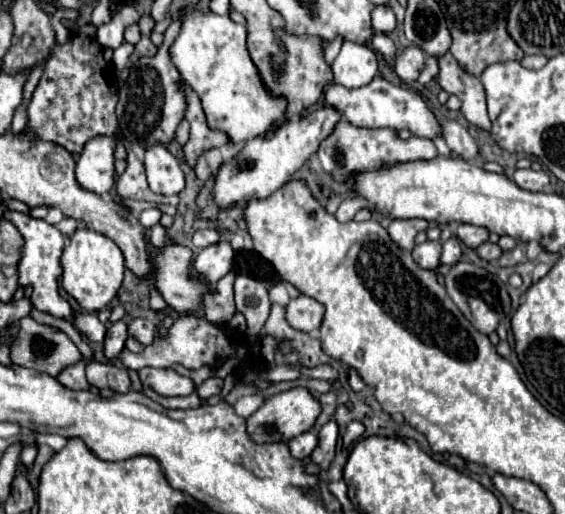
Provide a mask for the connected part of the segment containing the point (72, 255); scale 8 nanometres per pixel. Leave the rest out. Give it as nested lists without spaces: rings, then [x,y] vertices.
[[[76,229],[76,233],[70,237],[70,245],[66,245],[62,251],[60,263],[64,269],[60,285],[86,311],[98,311],[106,307],[114,299],[124,279],[124,257],[120,247],[106,235],[92,229]]]

